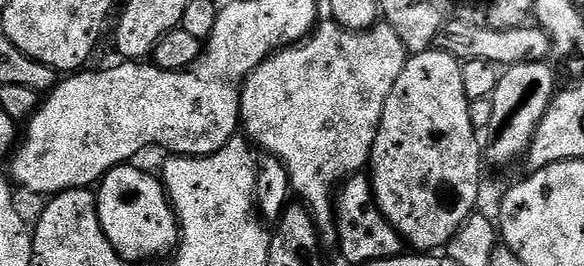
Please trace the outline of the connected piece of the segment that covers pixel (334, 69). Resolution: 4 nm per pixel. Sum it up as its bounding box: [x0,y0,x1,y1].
[240,19,409,246]

